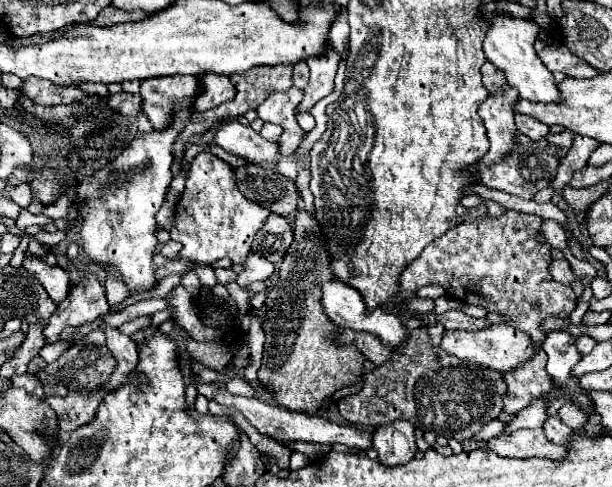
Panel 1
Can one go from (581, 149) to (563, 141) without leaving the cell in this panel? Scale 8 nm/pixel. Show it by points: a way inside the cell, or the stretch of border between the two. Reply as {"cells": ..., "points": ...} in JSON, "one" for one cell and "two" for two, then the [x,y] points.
{"cells":"two","points":[[562,156],[568,155],[568,152],[570,151],[570,148],[573,144],[573,137],[575,135]]}

